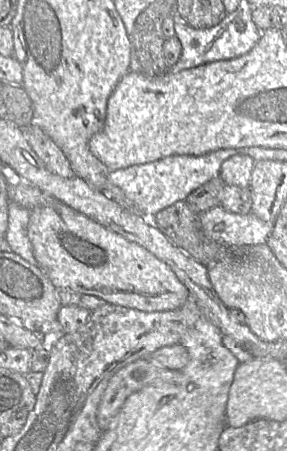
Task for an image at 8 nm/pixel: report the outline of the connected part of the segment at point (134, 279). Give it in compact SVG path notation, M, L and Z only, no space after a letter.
M63 202L34 208L28 237L38 266L56 289L93 295L145 312L176 310L190 298L187 287L166 263Z

